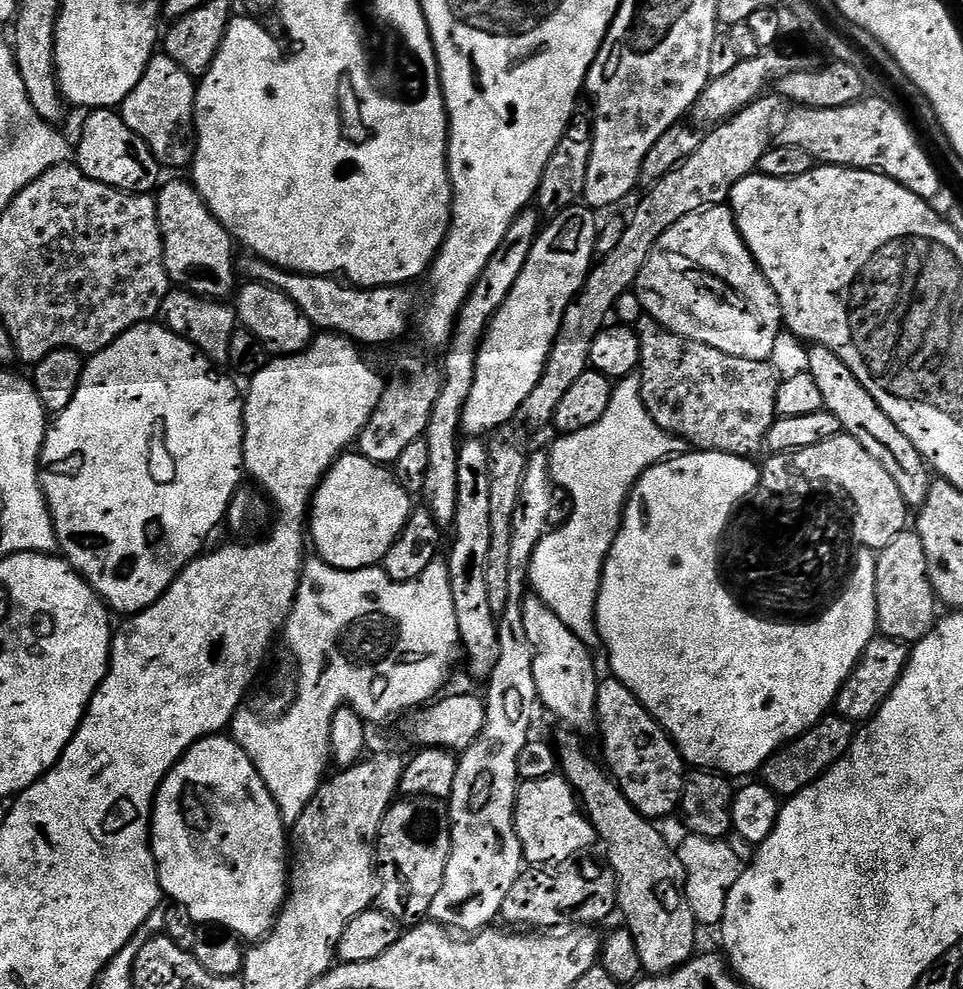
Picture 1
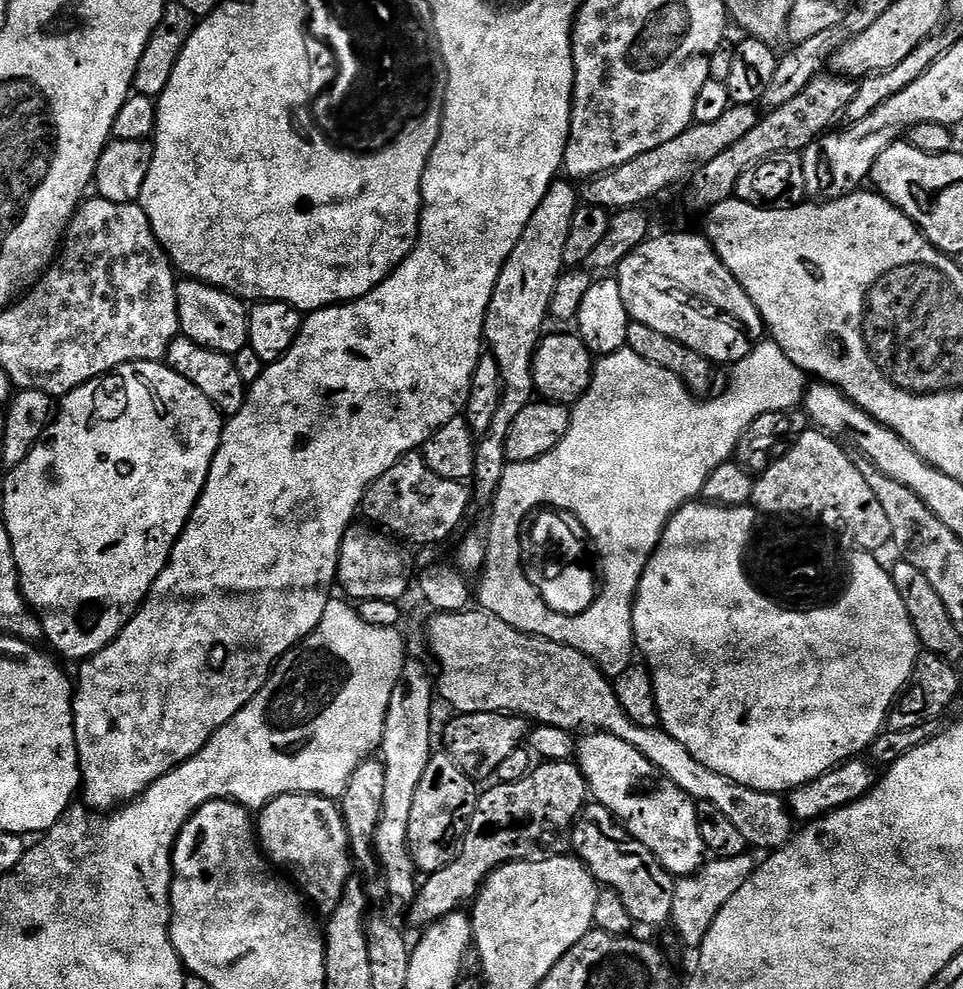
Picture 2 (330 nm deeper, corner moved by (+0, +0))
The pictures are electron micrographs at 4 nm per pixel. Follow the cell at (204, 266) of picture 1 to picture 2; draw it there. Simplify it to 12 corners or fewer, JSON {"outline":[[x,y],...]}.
{"outline":[[177,283],[180,331],[233,358],[249,347],[250,308],[226,290]]}

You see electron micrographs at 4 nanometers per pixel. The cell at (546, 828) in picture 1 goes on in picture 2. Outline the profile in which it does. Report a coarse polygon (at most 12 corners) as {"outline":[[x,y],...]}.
{"outline":[[589,803],[570,848],[637,925],[671,921],[674,877]]}

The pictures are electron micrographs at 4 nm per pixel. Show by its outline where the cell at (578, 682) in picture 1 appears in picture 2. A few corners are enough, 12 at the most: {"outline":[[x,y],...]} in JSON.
{"outline":[[609,732],[574,760],[672,877],[704,867],[697,801]]}

